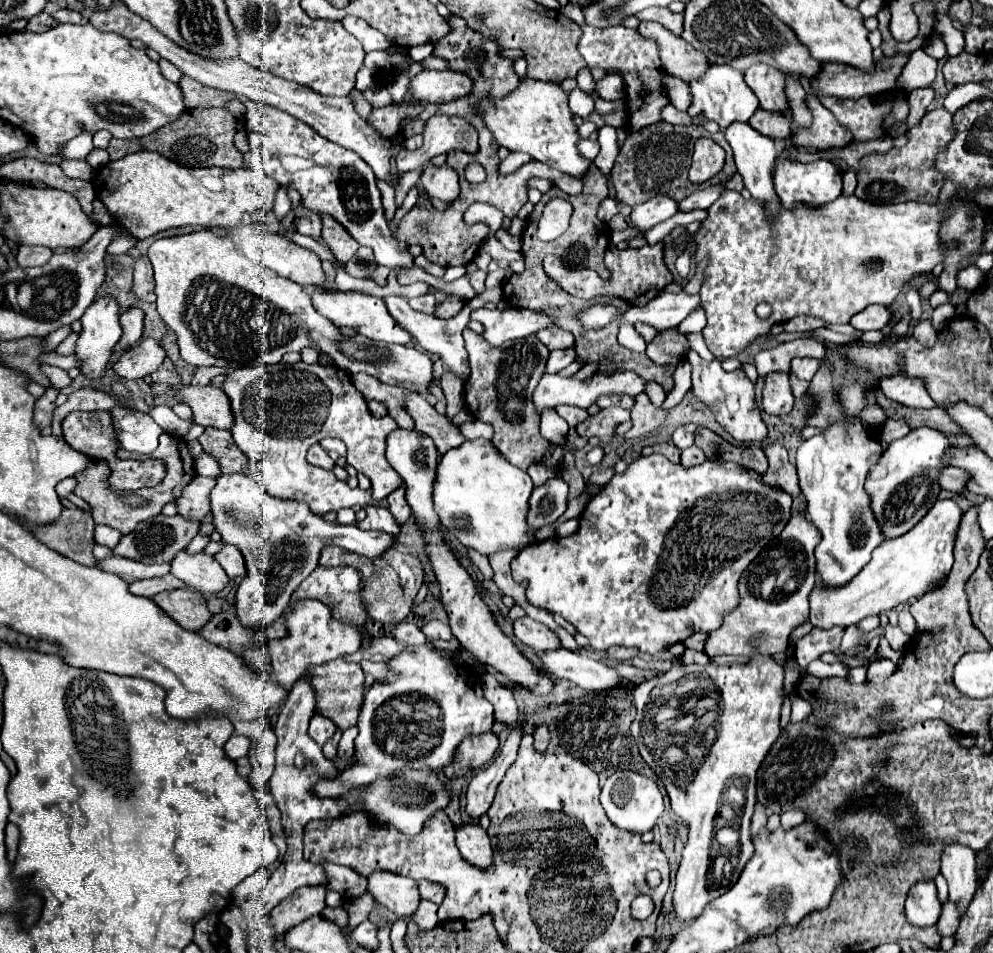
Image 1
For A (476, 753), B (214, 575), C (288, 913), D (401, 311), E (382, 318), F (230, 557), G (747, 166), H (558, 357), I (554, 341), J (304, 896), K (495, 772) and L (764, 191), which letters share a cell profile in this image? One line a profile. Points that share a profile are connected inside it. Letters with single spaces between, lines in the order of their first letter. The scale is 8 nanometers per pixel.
A
B
C J
D
E
F
G L
H
I
K

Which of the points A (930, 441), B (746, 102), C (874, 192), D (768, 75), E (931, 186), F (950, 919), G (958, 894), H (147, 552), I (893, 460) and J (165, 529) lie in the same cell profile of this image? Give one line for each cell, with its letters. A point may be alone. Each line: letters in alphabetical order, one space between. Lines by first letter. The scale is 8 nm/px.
A I
B
C E
D
F
G
H J

